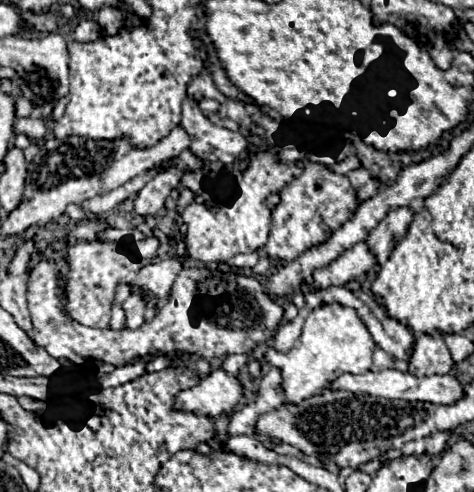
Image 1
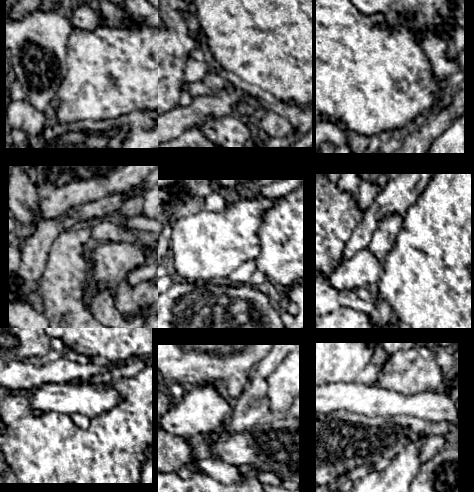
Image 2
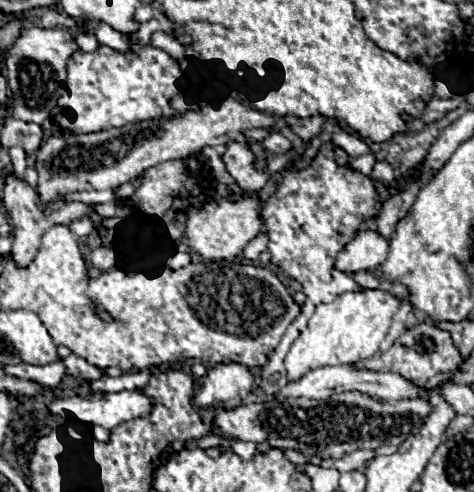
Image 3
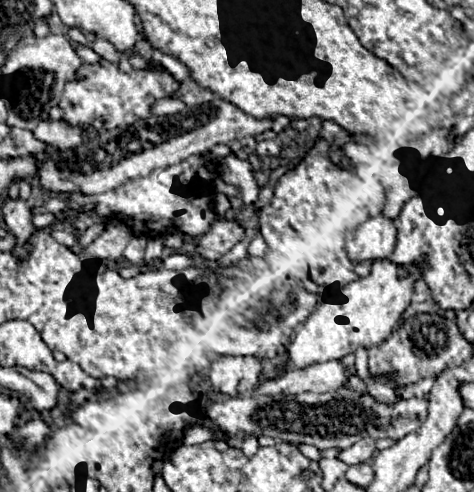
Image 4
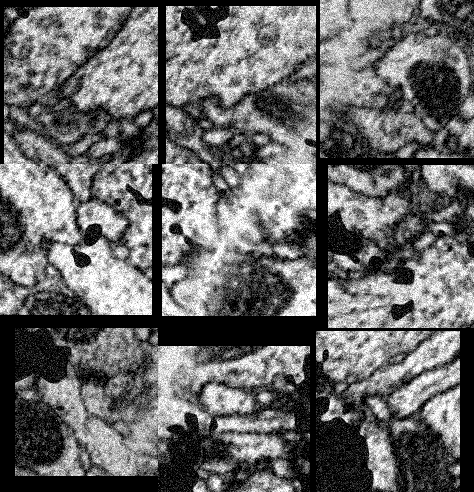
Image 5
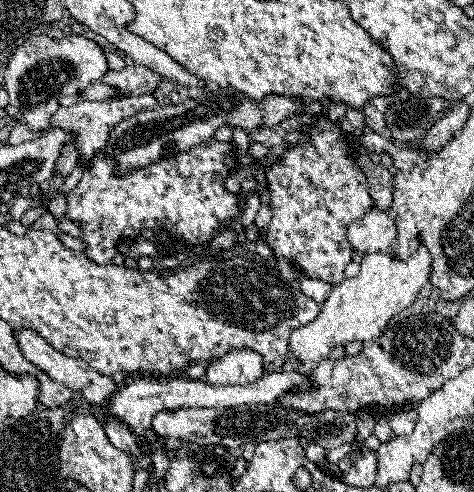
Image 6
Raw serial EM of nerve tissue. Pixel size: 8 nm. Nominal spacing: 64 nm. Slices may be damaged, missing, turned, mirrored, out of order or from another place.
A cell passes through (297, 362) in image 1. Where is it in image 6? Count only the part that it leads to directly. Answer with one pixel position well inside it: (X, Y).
(358, 309)

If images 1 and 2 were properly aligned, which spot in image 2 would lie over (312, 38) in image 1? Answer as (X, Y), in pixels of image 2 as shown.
(299, 15)

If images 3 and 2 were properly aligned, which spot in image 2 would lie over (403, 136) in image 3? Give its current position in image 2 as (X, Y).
(387, 122)

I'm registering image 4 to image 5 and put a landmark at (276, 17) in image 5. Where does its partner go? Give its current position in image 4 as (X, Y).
(202, 23)

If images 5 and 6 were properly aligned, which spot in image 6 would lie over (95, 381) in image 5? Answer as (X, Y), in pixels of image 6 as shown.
(402, 405)

